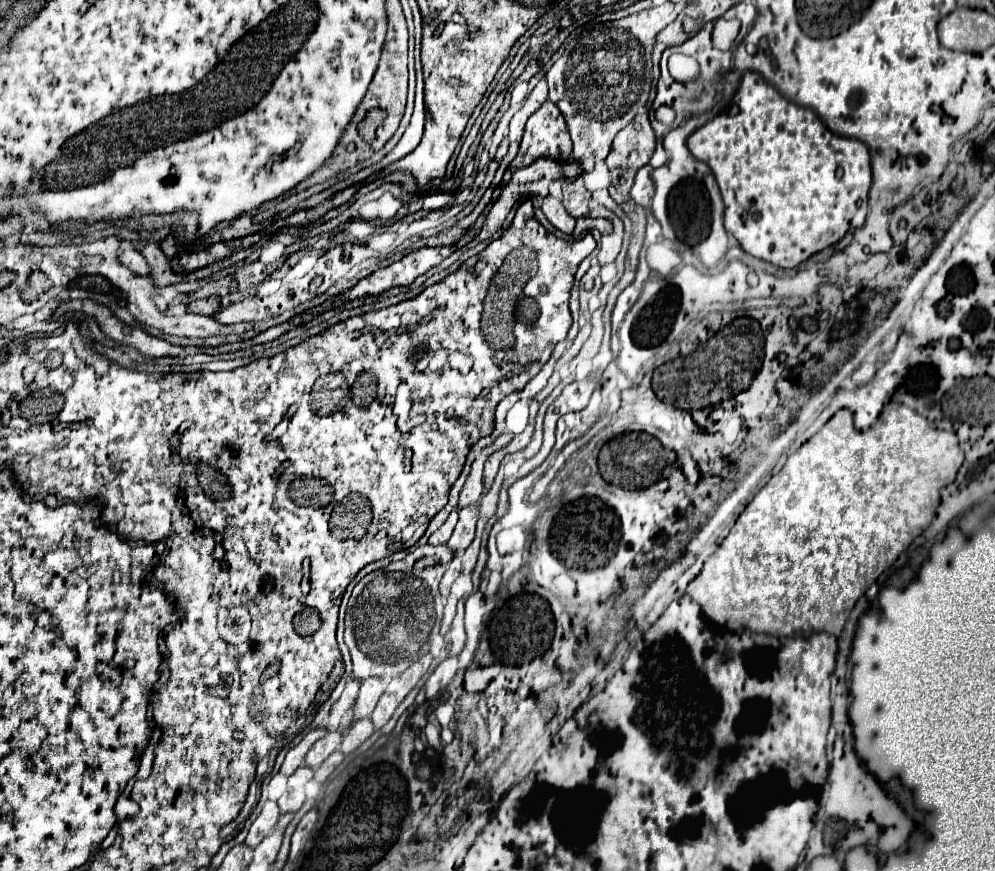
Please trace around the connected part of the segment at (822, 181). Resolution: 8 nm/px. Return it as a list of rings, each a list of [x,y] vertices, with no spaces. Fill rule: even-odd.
[[[747,71],[743,75],[743,79],[741,79],[741,83],[739,83],[739,87],[737,87],[737,91],[733,95],[733,105],[737,107],[735,115],[717,115],[709,123],[705,123],[703,127],[699,127],[687,139],[687,147],[689,147],[689,151],[691,151],[691,155],[695,159],[705,161],[711,167],[711,171],[713,171],[713,175],[717,179],[719,191],[723,195],[723,203],[725,203],[725,217],[723,217],[725,229],[739,241],[739,245],[749,255],[753,255],[757,259],[763,259],[763,261],[769,261],[769,263],[779,265],[779,267],[797,267],[799,263],[807,261],[813,253],[819,253],[825,247],[831,247],[833,243],[837,243],[849,231],[851,225],[861,227],[865,223],[865,217],[867,217],[867,193],[869,193],[869,187],[871,187],[871,159],[869,159],[869,149],[867,149],[865,143],[831,133],[811,109],[793,105],[791,101],[781,97],[777,93],[777,89],[773,89],[769,83],[765,83],[761,79],[761,75],[757,75],[753,71]]]

